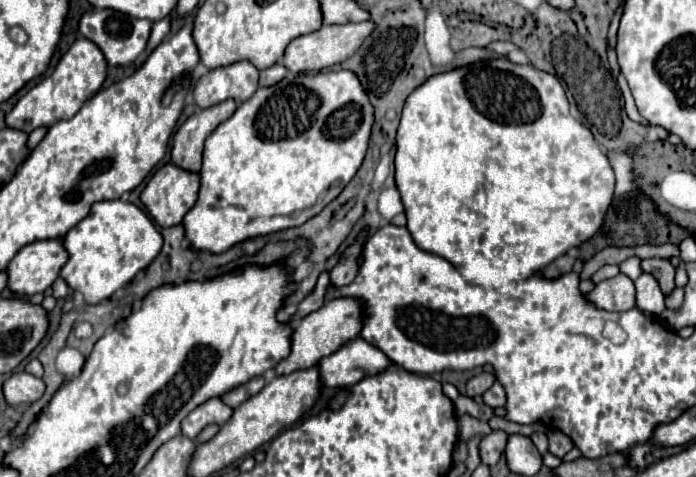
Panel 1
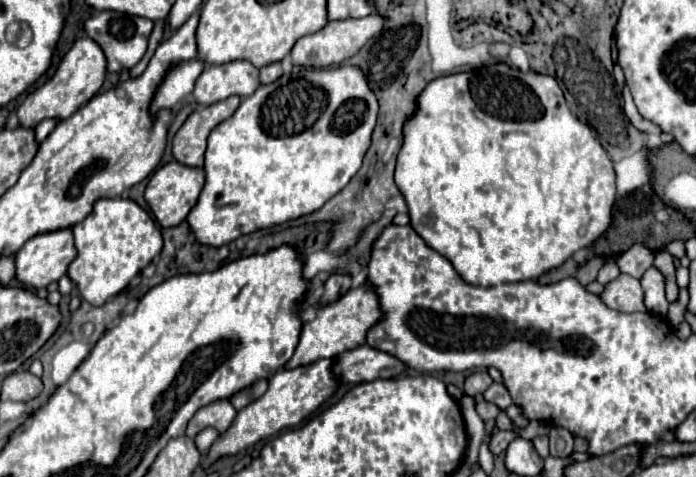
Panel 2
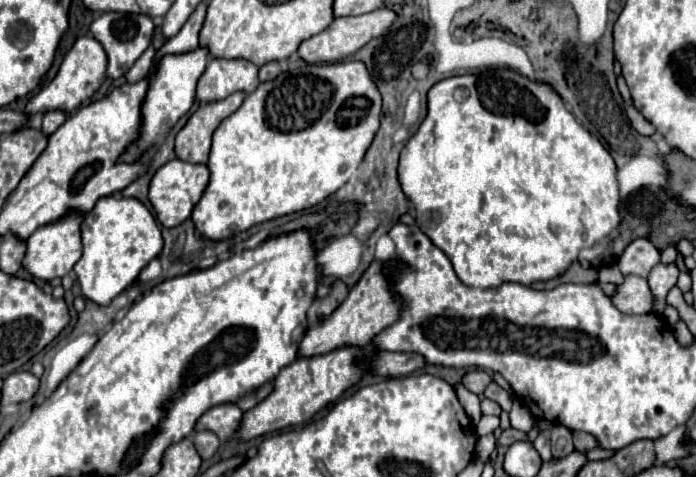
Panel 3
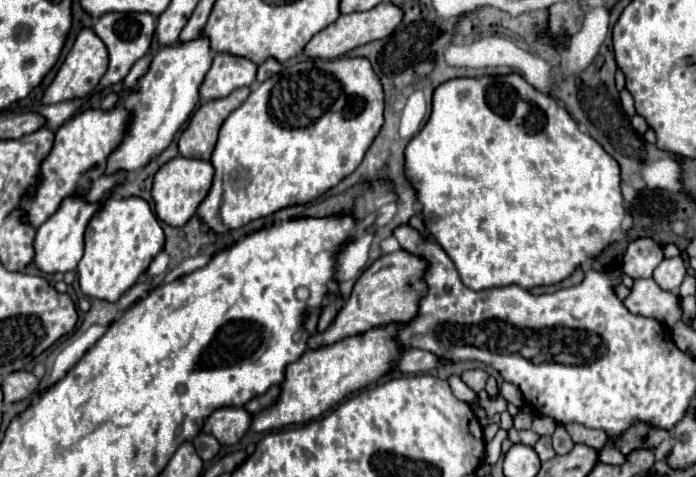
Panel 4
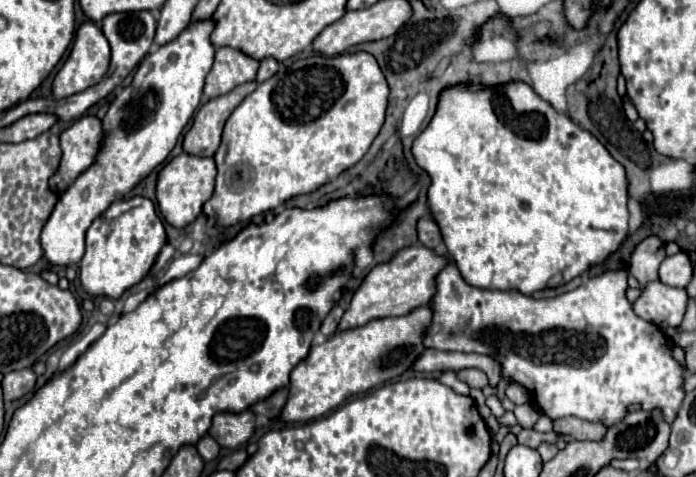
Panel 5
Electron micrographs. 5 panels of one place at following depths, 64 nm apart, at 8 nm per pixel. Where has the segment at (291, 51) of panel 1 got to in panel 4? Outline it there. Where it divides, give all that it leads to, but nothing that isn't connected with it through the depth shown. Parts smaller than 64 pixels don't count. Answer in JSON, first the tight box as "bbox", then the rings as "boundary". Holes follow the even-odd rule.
{"bbox":[304,2,404,60],"boundary":[[[380,2],[378,6],[374,6],[372,10],[366,12],[352,12],[352,14],[342,14],[334,24],[330,24],[328,28],[324,28],[322,32],[318,32],[304,48],[304,52],[312,58],[326,58],[326,60],[334,60],[346,52],[350,52],[356,46],[368,44],[372,40],[380,40],[380,38],[388,38],[396,26],[402,22],[404,18],[404,10],[400,6],[396,6],[394,2]]]}

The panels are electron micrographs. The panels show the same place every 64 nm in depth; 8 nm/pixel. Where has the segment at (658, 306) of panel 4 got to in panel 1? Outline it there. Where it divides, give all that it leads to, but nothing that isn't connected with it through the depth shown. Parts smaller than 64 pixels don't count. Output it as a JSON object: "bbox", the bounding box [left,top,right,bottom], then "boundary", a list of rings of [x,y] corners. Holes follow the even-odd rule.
{"bbox":[586,274,636,312],"boundary":[[[618,274],[610,280],[596,284],[596,288],[590,294],[586,294],[586,298],[592,300],[598,308],[604,308],[608,312],[612,310],[624,312],[624,310],[636,308],[634,282],[624,274]]]}

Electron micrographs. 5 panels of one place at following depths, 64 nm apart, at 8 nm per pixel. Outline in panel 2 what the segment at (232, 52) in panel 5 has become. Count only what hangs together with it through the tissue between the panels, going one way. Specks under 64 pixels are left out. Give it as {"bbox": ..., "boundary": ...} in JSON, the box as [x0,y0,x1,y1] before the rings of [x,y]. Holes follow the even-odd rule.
{"bbox":[192,60,258,106],"boundary":[[[234,60],[226,64],[208,64],[198,76],[192,94],[198,104],[208,106],[232,94],[250,96],[258,86],[258,68],[248,60]]]}

